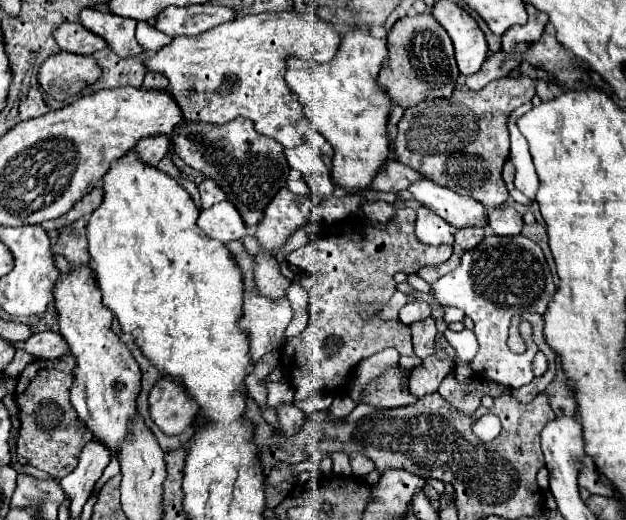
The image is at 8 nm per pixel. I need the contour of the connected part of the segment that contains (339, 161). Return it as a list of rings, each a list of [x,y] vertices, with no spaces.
[[[357,28],[355,32],[345,34],[341,38],[339,52],[331,62],[309,64],[305,60],[295,60],[295,58],[287,60],[285,80],[289,88],[303,104],[305,114],[313,120],[315,128],[325,136],[325,140],[331,144],[335,152],[333,168],[329,174],[327,166],[323,164],[321,156],[317,154],[317,150],[309,140],[305,140],[297,148],[283,150],[289,166],[303,174],[315,202],[331,196],[335,186],[347,190],[349,194],[357,190],[367,190],[377,172],[389,158],[387,120],[389,120],[391,98],[385,92],[385,88],[379,88],[377,82],[385,58],[387,58],[387,40],[377,40],[363,28]]]

